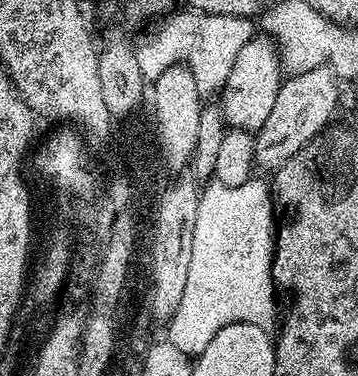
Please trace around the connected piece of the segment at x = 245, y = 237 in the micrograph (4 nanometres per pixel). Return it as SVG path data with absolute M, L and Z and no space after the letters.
M251 177L237 188L216 181L208 182L202 188L185 293L166 324L165 335L166 342L189 357L202 353L205 345L209 345L225 325L248 323L268 329L276 326L277 288L271 277L277 238L276 208L268 186L256 179Z

